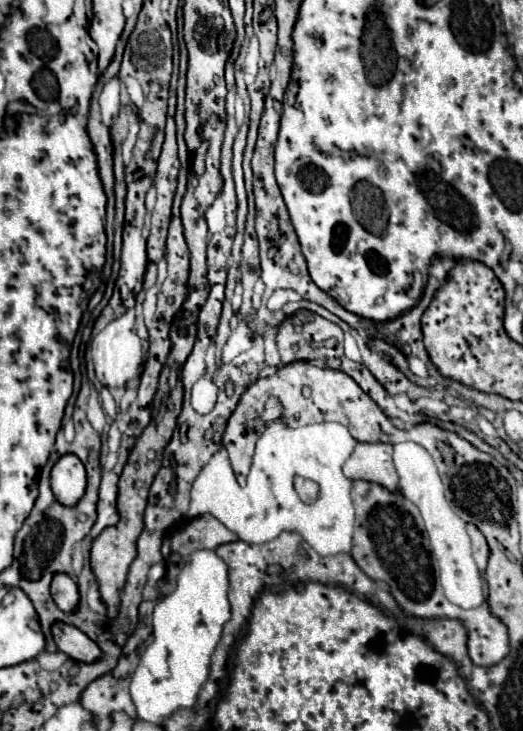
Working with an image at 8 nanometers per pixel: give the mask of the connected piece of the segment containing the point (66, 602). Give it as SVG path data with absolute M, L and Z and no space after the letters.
M55 574L51 582L51 596L63 612L73 612L79 604L79 590L69 574Z

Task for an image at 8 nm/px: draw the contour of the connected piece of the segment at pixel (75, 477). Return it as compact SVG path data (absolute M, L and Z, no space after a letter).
M63 454L51 470L51 490L65 506L77 504L85 494L87 476L85 466L75 454Z

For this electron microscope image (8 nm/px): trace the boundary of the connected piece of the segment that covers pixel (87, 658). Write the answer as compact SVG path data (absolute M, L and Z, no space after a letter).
M55 622L51 626L51 634L57 648L77 662L93 662L101 656L101 650L97 648L97 644L71 624Z

